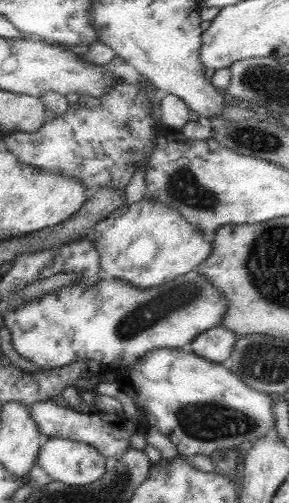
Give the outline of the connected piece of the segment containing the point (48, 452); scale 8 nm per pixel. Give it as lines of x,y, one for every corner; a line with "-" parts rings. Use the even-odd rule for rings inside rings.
44,439
36,465
64,485
86,485
106,473
106,457
86,443
70,439

